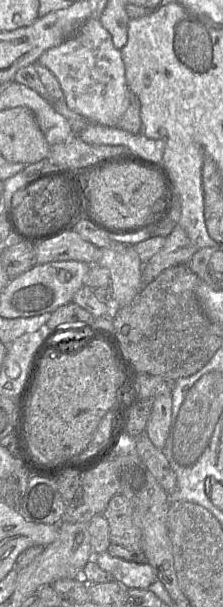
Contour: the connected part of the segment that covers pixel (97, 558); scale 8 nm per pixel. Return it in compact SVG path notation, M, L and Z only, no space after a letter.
M92 549L92 558L96 564L104 571L111 574L114 579L123 584L126 588L148 589L149 586L158 579L156 569L149 563L135 563L109 555L107 552L95 553Z

